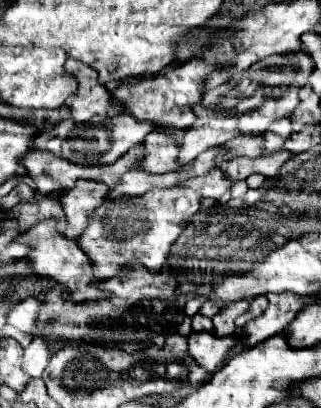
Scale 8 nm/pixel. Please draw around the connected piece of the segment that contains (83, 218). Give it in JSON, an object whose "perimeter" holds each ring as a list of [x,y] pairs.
{"perimeter":[[[77,181],[73,189],[67,189],[59,197],[67,217],[65,237],[77,239],[89,223],[87,211],[97,209],[105,201],[105,197],[107,197],[107,185],[97,181]]]}

